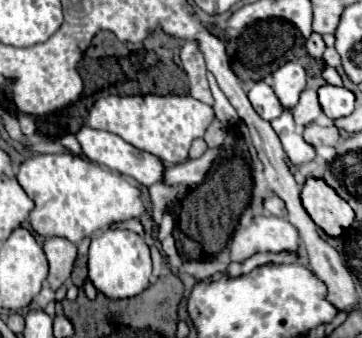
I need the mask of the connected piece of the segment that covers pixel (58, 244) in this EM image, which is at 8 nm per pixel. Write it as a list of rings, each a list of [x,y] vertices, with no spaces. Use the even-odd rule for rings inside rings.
[[[50,237],[44,241],[44,253],[50,263],[48,283],[56,291],[72,273],[72,265],[76,259],[76,245],[62,237]]]

